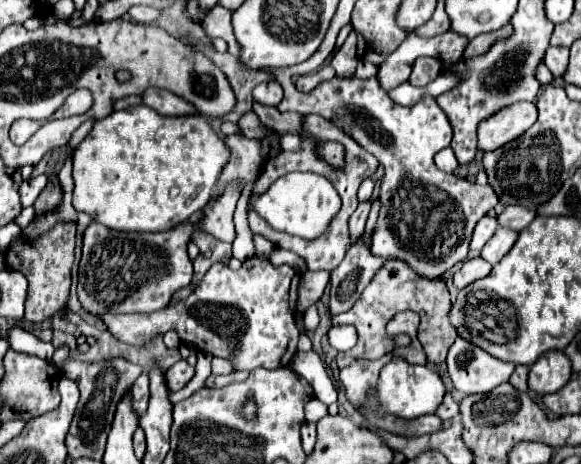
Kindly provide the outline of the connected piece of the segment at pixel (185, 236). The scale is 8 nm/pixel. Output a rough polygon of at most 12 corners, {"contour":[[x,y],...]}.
{"contour":[[243,184],[199,224],[89,224],[77,296],[89,314],[151,314],[193,280],[195,230],[233,242]]}

